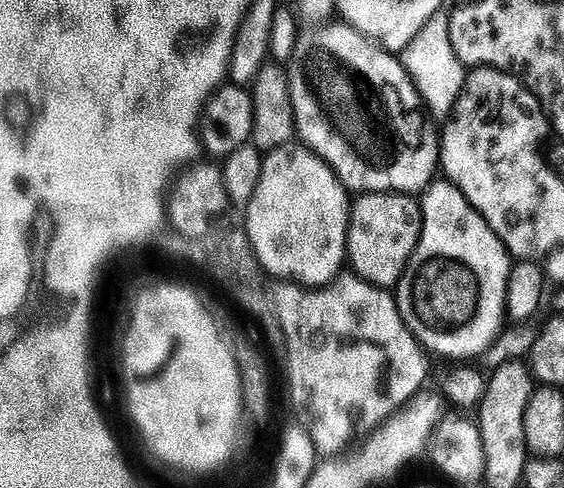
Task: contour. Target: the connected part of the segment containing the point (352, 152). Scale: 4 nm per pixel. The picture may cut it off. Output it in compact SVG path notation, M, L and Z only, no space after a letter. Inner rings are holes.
M333 22L331 25L321 26L319 29L309 30L312 31L309 35L301 34L296 40L296 51L286 67L299 142L307 147L309 151L314 151L316 156L326 163L329 169L339 177L341 183L344 184L349 192L395 193L397 195L419 196L432 186L434 180L437 178L438 168L441 166L440 135L438 134L437 128L436 131L432 128L431 121L433 122L433 120L426 110L426 104L423 99L421 99L417 91L417 86L413 83L407 68L404 67L403 62L401 62L397 56L395 59L395 57L388 52L391 50L385 49L381 44L369 39L368 36L363 35L361 31L356 31L343 22L336 22Z

